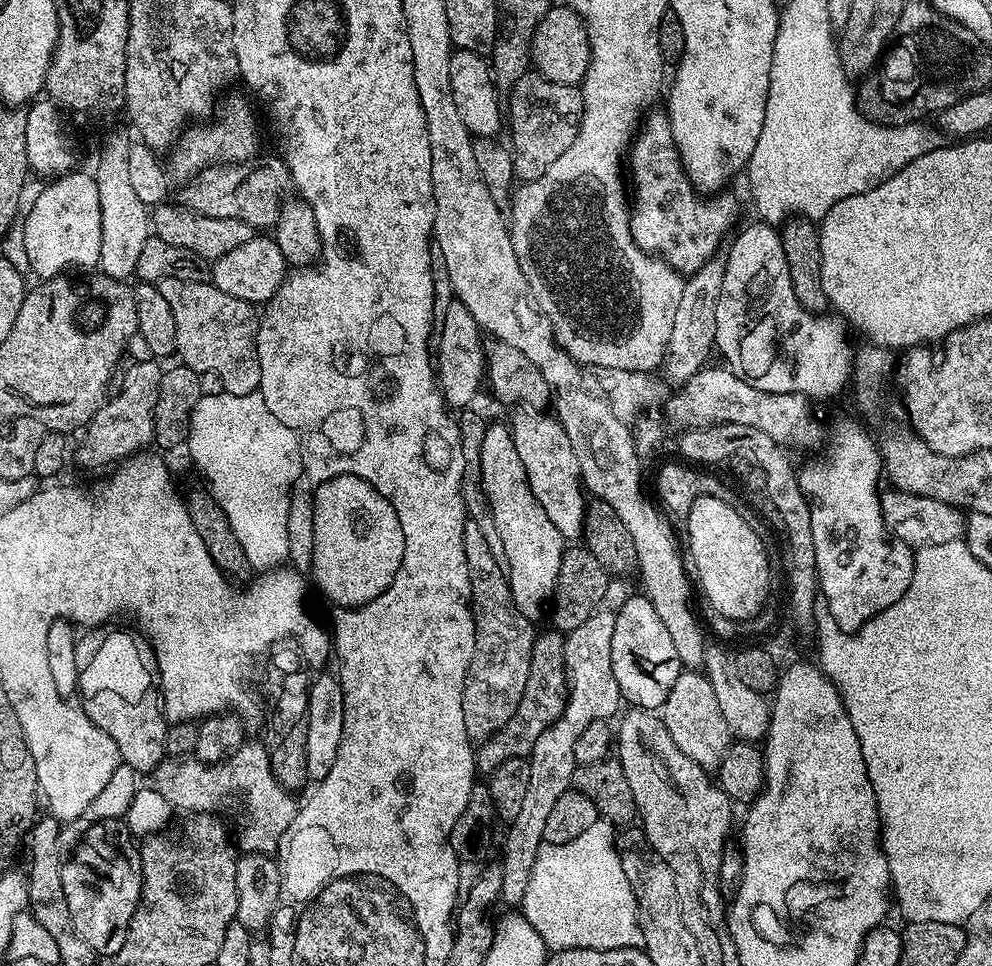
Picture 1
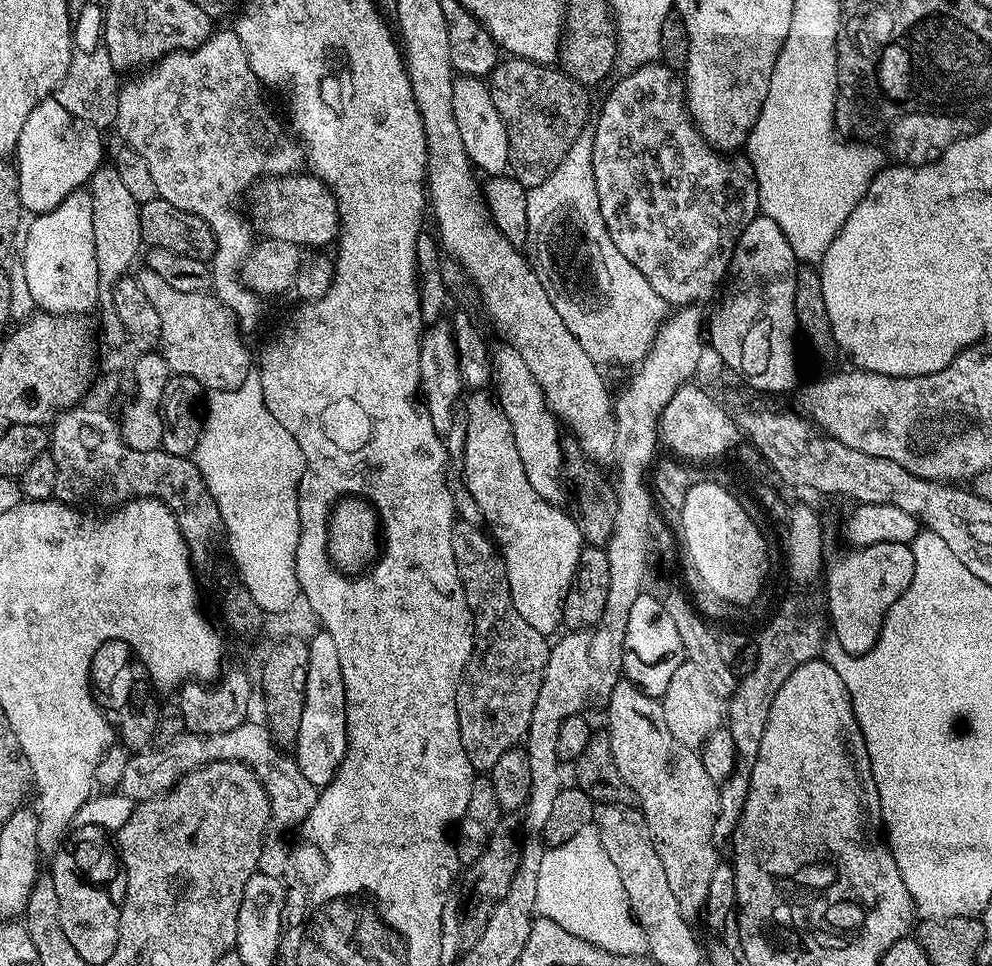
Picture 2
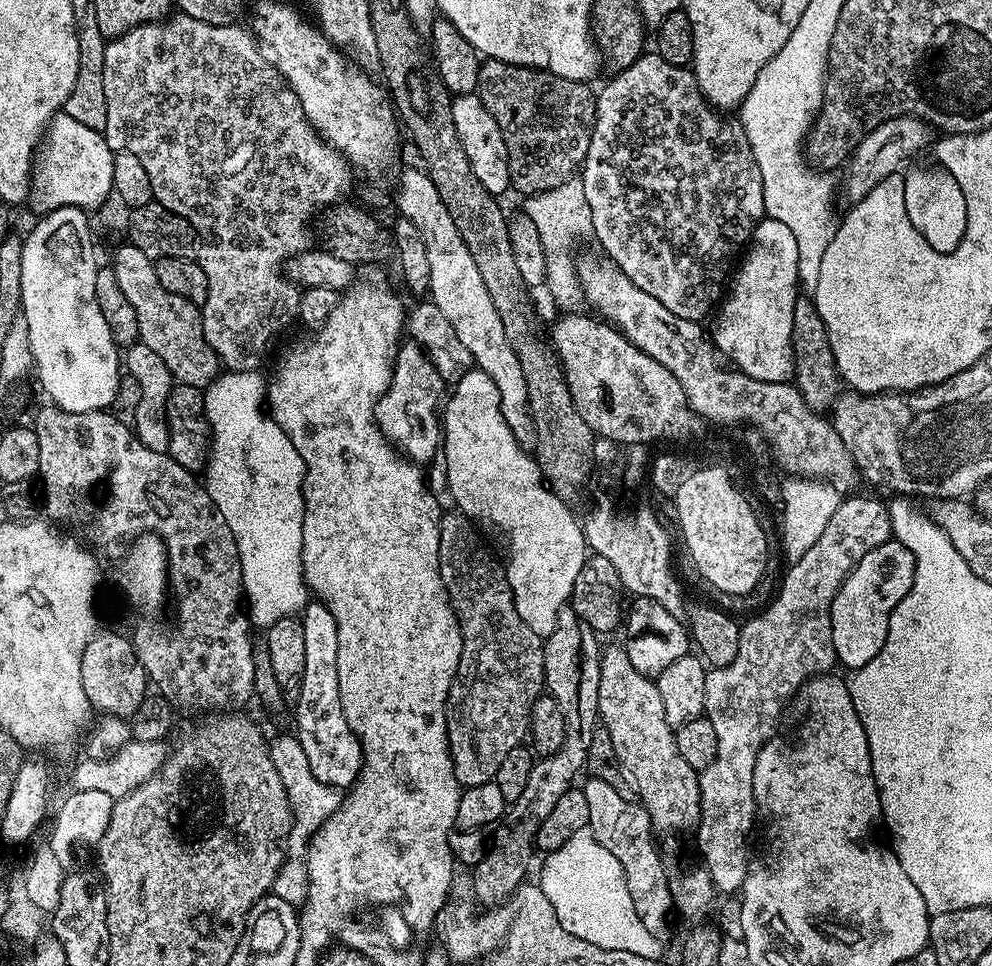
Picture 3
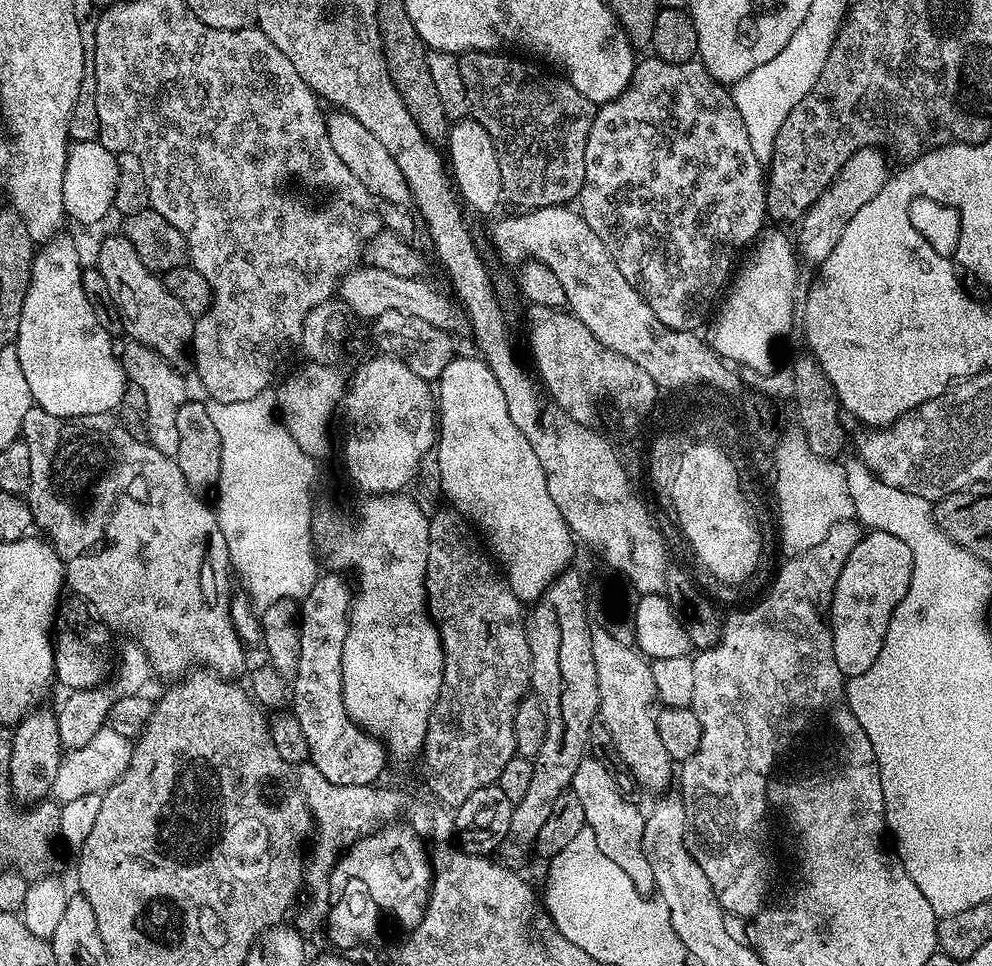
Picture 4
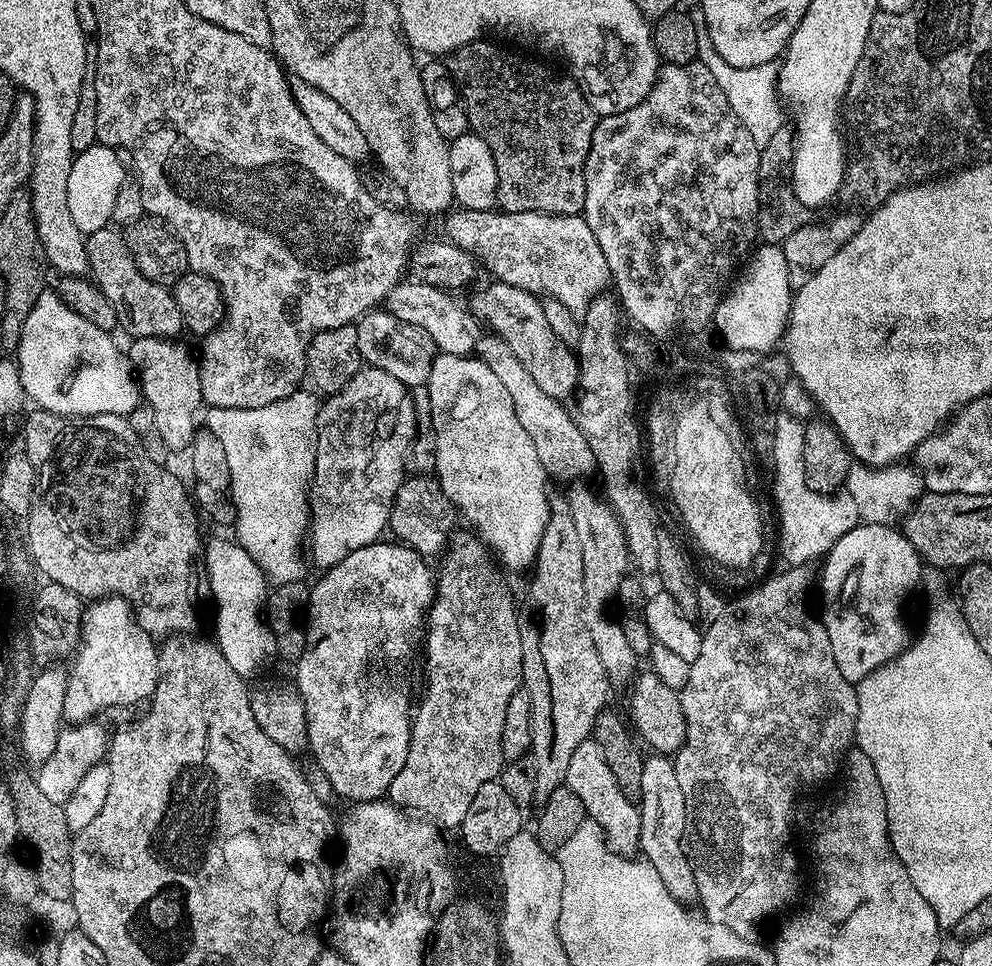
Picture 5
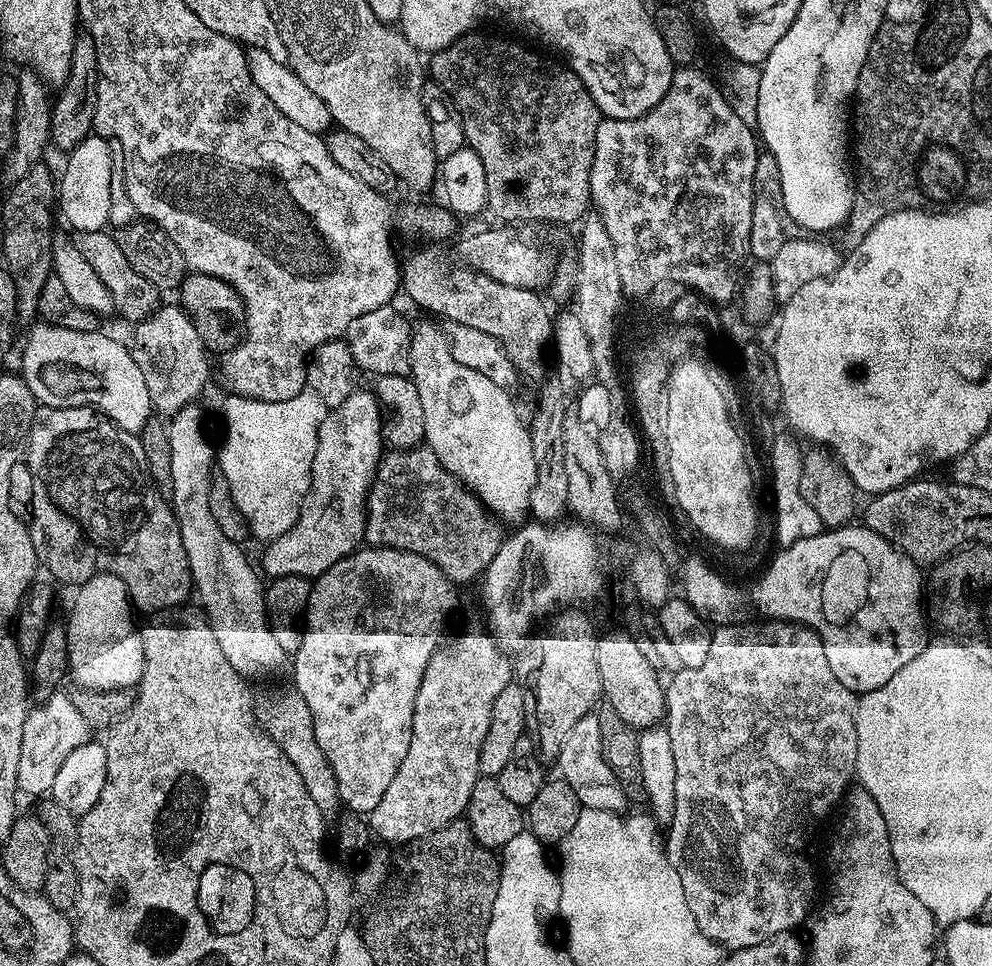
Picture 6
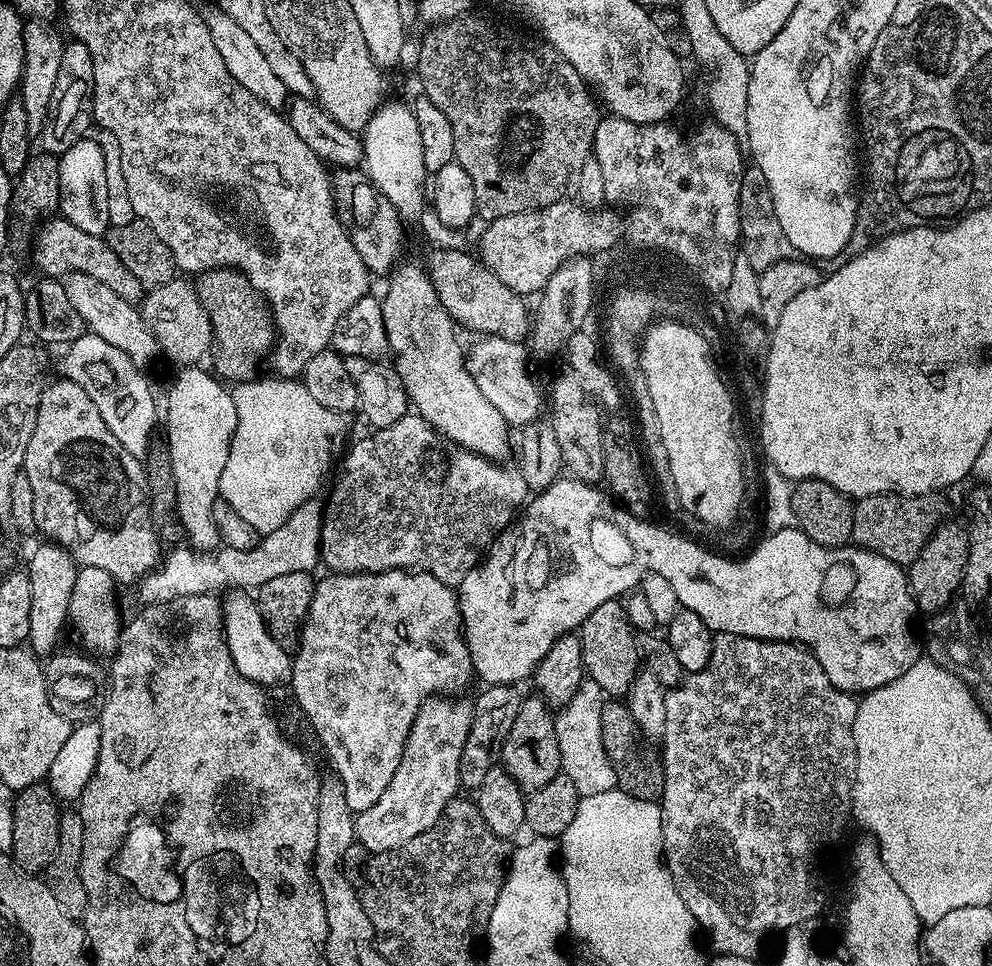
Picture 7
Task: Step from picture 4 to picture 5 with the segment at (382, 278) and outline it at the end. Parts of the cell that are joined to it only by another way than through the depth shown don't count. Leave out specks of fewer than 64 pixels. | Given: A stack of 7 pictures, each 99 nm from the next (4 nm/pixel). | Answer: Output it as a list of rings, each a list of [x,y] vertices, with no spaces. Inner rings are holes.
[[[401,282],[394,286],[394,290],[390,290],[386,310],[395,318],[426,330],[440,352],[455,356],[471,356],[480,341],[482,325],[465,305],[463,308],[452,296],[455,295],[451,291],[435,288],[429,284]]]

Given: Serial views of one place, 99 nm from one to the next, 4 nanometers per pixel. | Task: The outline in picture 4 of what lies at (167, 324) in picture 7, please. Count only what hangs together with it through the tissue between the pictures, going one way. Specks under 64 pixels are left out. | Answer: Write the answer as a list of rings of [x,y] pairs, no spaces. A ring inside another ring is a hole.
[[[135,342],[125,343],[123,352],[119,353],[120,364],[124,368],[125,377],[131,383],[142,386],[146,394],[146,426],[148,427],[148,443],[153,444],[162,454],[176,457],[178,454],[178,410],[189,399],[190,392],[180,377],[180,368],[163,360],[152,348]]]

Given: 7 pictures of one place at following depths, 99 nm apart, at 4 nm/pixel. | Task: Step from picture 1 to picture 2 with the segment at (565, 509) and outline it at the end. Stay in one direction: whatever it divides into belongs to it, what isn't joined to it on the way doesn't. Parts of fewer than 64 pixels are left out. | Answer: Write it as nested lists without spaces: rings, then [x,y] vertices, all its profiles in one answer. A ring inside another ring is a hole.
[[[507,346],[495,349],[492,356],[492,380],[494,395],[500,401],[500,408],[510,418],[510,430],[514,430],[514,446],[518,446],[518,458],[522,458],[522,466],[526,470],[526,478],[530,478],[530,486],[542,494],[547,504],[563,505],[566,488],[562,483],[564,470],[564,450],[562,447],[561,425],[556,415],[548,408],[546,398],[518,350]]]

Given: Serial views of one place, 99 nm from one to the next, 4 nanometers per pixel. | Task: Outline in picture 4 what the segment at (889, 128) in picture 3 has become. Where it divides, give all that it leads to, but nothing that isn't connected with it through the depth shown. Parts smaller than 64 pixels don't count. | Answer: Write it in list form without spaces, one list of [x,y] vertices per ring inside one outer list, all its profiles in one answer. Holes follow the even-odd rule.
[[[869,146],[857,148],[845,159],[837,169],[830,187],[824,189],[822,195],[813,202],[799,221],[801,224],[798,234],[796,233],[796,246],[803,259],[805,257],[813,264],[819,264],[833,253],[847,223],[862,206],[870,202],[870,198],[878,194],[878,190],[882,190],[888,180],[890,167],[888,168],[885,157],[887,158],[887,155],[881,149]]]

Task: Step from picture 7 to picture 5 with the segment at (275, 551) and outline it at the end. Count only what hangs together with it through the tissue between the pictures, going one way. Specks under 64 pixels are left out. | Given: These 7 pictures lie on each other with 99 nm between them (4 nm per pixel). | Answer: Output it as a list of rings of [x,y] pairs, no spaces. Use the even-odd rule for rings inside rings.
[[[369,366],[361,367],[359,372],[346,382],[346,386],[335,396],[325,399],[318,410],[316,419],[316,453],[314,454],[314,474],[312,475],[312,484],[308,487],[308,531],[306,533],[306,548],[312,551],[312,560],[317,564],[317,569],[323,570],[342,562],[346,554],[354,554],[354,550],[362,550],[362,546],[370,546],[381,539],[380,536],[388,528],[388,515],[392,509],[394,498],[398,494],[401,484],[406,478],[404,473],[404,459],[407,461],[410,456],[412,441],[416,439],[416,421],[418,413],[412,404],[410,388],[398,382],[393,375],[386,373],[385,370],[371,368]]]

